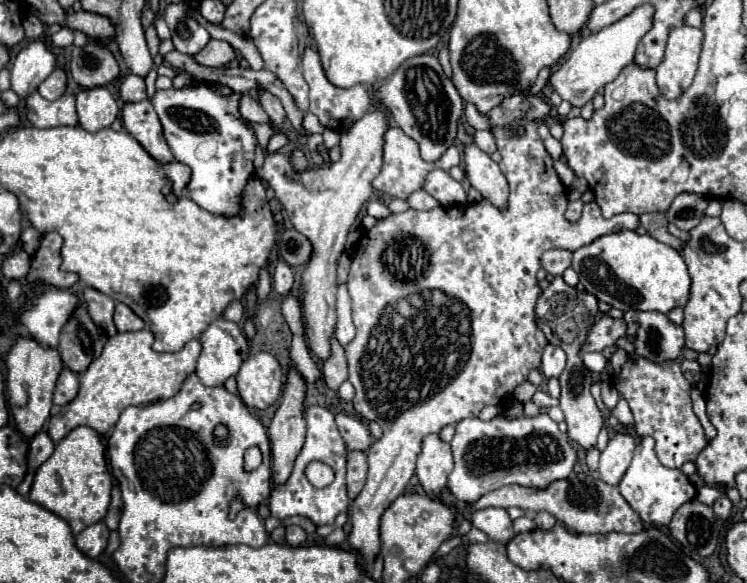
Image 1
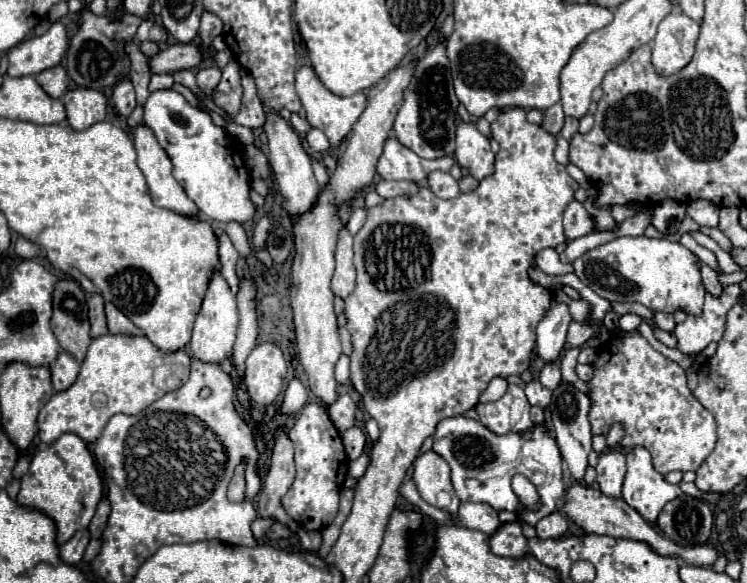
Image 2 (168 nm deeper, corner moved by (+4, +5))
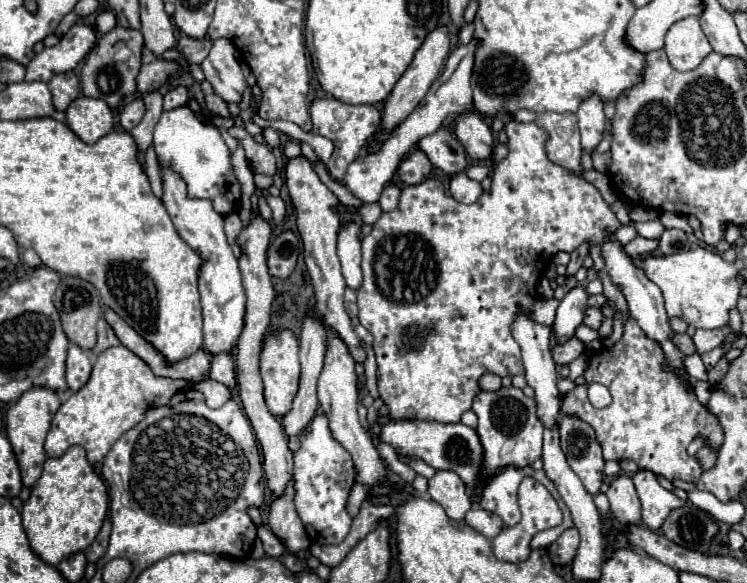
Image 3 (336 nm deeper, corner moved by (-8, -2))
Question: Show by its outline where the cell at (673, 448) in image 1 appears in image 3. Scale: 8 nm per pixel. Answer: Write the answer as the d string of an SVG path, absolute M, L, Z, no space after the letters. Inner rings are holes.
M626 318L622 338L612 348L596 354L584 376L588 384L604 384L612 394L612 404L602 410L594 408L586 394L588 384L584 384L562 396L562 414L576 416L594 428L604 460L634 460L638 468L662 474L668 480L680 478L696 482L700 478L702 468L696 458L686 454L686 446L696 436L714 436L714 446L718 448L724 440L720 422L700 406L694 394L688 398L684 386L680 386L672 374L664 374L664 358L660 358L660 350L644 338L644 332L632 318Z

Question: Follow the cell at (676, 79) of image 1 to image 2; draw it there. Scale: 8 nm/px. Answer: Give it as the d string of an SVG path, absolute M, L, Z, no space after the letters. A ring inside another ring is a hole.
M672 11L658 25L652 43L652 65L658 75L668 77L684 69L694 55L694 45L700 33L700 23L680 11Z

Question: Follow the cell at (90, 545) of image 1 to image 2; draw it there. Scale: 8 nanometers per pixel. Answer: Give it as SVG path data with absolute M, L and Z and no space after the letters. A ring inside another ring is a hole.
M80 529L72 535L72 539L68 539L64 545L60 545L60 557L62 561L70 563L70 565L78 565L84 557L84 551L90 543L90 531L88 529Z

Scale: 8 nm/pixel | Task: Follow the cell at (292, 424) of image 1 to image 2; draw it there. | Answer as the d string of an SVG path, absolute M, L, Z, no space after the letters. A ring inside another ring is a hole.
M278 427L274 433L274 445L272 445L272 457L270 457L270 469L266 473L262 491L258 493L258 513L260 517L272 517L292 529L296 533L298 525L286 515L286 511L280 505L280 499L286 495L294 481L294 443L288 437L286 427Z

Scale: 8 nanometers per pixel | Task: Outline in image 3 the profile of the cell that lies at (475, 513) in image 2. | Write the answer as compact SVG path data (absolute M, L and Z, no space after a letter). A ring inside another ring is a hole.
M472 506L466 514L466 524L474 530L478 530L480 534L484 534L486 538L494 538L500 530L502 530L502 520L488 510L482 510L480 506Z

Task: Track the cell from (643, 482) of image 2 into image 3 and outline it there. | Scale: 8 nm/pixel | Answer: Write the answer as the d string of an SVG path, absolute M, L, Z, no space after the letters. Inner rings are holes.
M640 470L634 474L634 488L642 502L642 524L650 530L660 530L664 518L686 502L676 498L670 490L664 490L652 472Z

